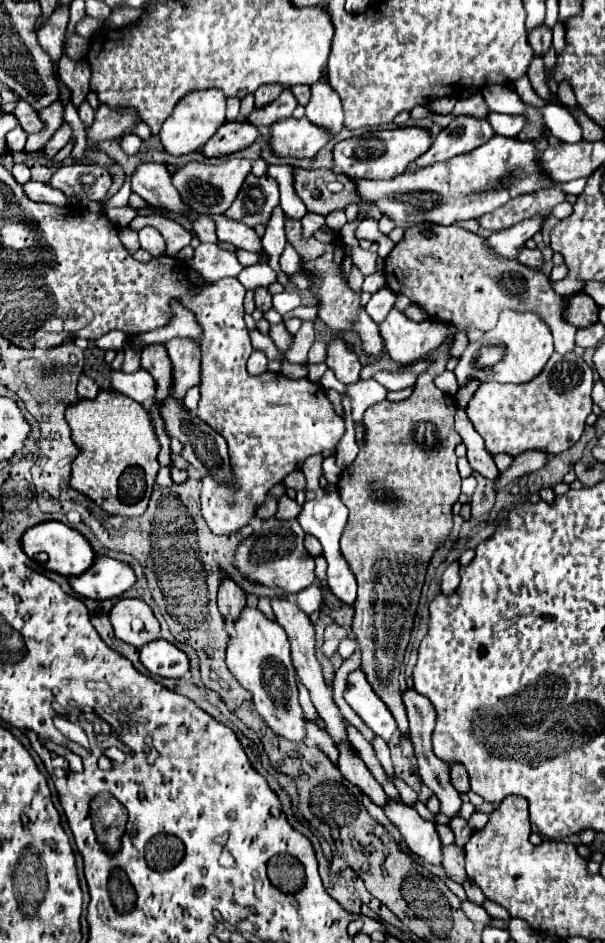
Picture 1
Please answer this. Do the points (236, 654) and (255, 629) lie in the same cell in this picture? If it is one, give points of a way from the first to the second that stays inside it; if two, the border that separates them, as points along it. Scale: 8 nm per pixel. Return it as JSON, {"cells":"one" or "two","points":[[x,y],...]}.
{"cells":"one","points":[[235,653]]}

